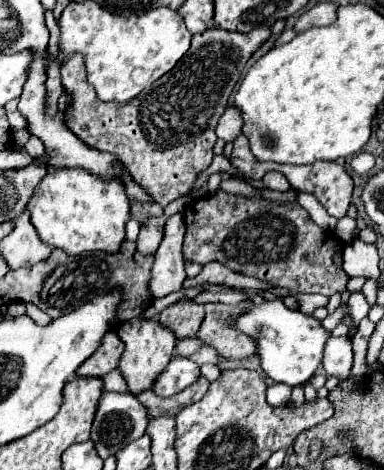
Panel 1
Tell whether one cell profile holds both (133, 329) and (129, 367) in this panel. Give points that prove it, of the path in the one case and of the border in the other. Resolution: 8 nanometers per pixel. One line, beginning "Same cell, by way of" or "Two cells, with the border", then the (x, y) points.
Same cell, by way of (133, 348)

